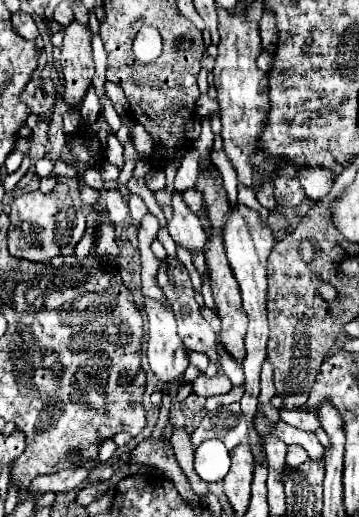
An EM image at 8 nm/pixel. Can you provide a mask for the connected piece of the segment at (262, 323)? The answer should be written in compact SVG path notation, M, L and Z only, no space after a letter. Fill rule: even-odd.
M237 206L231 208L229 212L229 220L225 222L223 228L223 240L225 240L225 254L227 260L231 264L231 270L239 282L241 288L241 296L243 296L243 310L247 312L249 318L249 328L247 328L247 336L245 336L245 350L247 356L243 360L243 368L245 368L245 398L241 398L241 410L245 412L247 420L249 420L249 444L251 444L251 452L255 456L255 460L261 460L261 450L263 444L257 440L257 436L253 436L253 412L257 412L257 396L259 396L259 372L261 372L261 364L267 356L267 336L269 336L269 328L267 328L267 310L265 310L265 292L267 292L267 256L271 254L271 248L275 244L275 234L269 228L267 222L261 220L261 214L247 208L247 206Z

